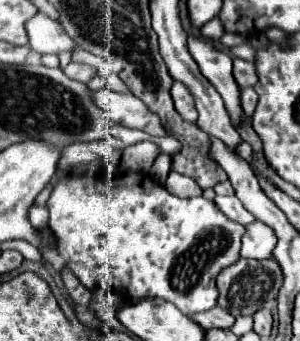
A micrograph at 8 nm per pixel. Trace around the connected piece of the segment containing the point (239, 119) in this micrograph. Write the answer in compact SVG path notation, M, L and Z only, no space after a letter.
M192 34L188 36L188 50L192 58L198 62L200 72L214 84L214 88L222 96L232 124L236 128L244 126L248 116L240 106L240 88L232 76L232 58L226 52L214 48L210 42L202 40L202 36Z

